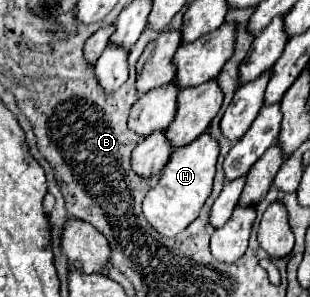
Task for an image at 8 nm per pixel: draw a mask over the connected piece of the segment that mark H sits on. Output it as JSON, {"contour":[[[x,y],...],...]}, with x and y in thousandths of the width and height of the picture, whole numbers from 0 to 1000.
{"contour":[[[652,451],[626,485],[606,485],[600,498],[581,498],[574,512],[555,512],[542,552],[523,572],[523,593],[510,620],[471,653],[458,680],[458,714],[477,741],[477,754],[523,795],[574,795],[600,761],[639,727],[652,687],[684,646],[684,599],[697,579],[697,532],[703,532],[703,478]]]}

